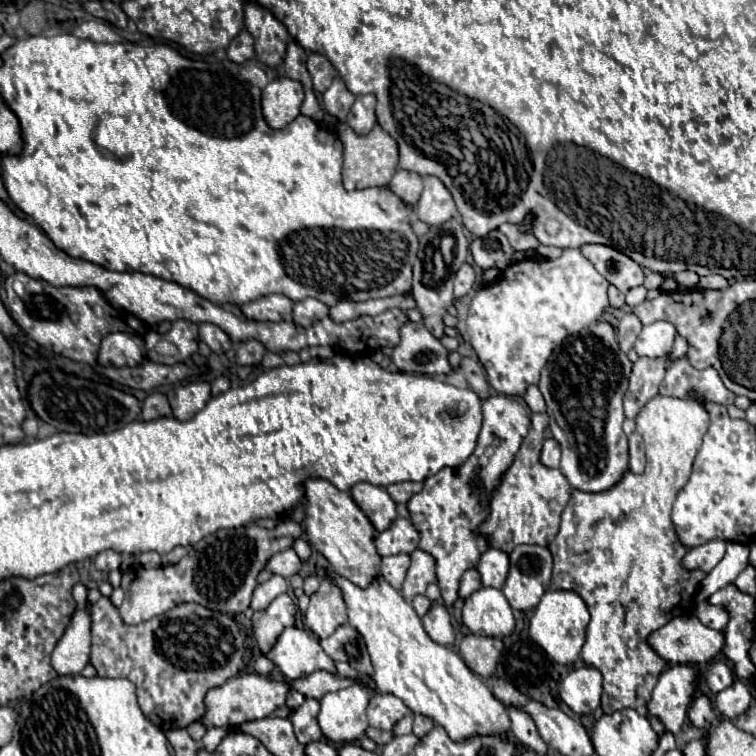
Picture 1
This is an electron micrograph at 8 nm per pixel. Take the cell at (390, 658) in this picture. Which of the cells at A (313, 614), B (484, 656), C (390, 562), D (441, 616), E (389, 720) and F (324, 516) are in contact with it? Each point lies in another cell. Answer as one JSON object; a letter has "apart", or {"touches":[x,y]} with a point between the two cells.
{"A":{"touches":[342,597]},"B":{"touches":[469,668]},"C":{"touches":[389,582]},"D":{"touches":[432,638]},"E":{"touches":[398,698]},"F":{"touches":[350,580]}}

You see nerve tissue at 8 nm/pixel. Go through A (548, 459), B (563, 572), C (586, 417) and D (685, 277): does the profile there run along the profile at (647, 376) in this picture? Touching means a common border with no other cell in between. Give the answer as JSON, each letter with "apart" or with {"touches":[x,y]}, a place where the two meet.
{"A":"apart","B":{"touches":[644,404]},"C":{"touches":[626,390]},"D":"apart"}

